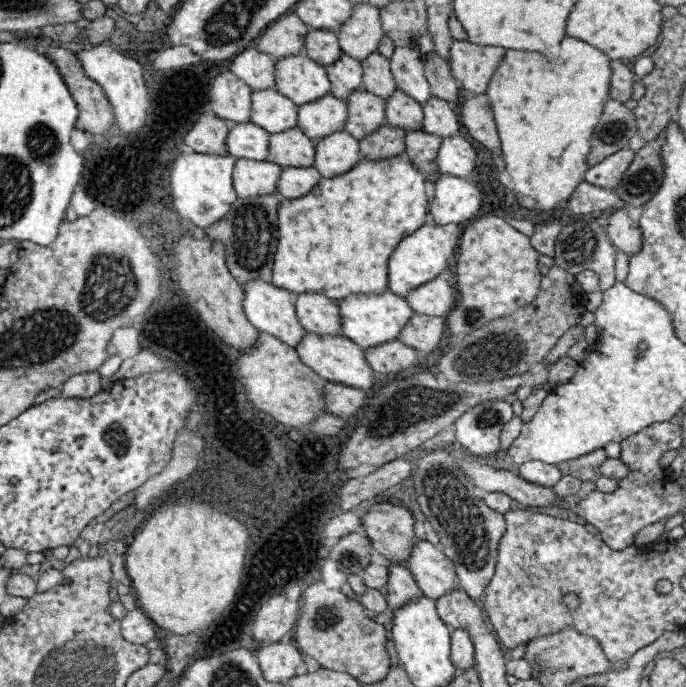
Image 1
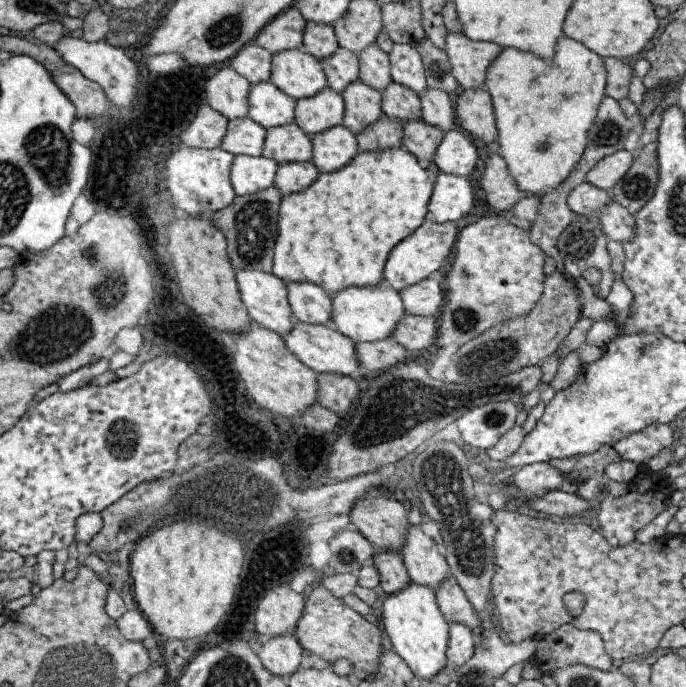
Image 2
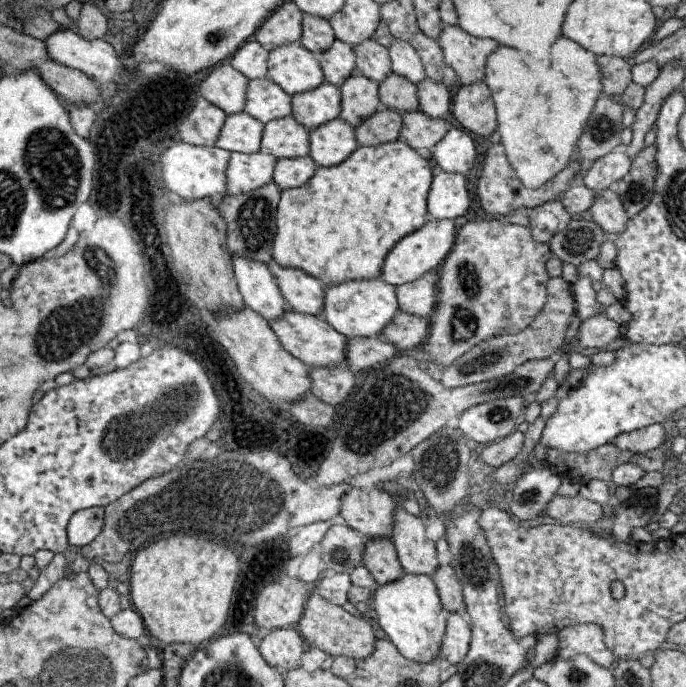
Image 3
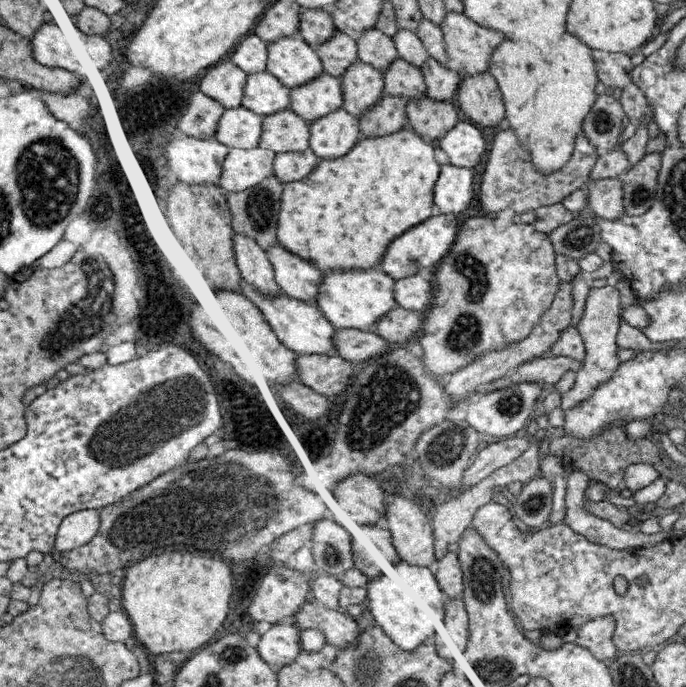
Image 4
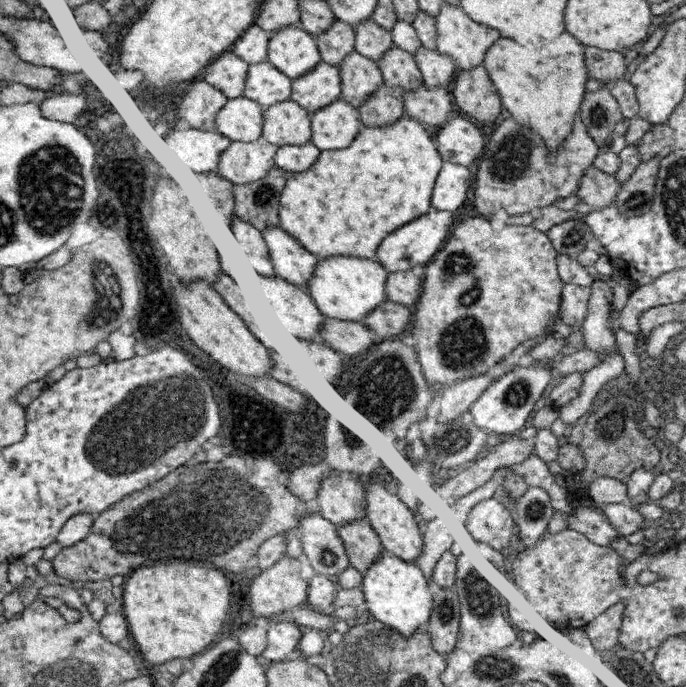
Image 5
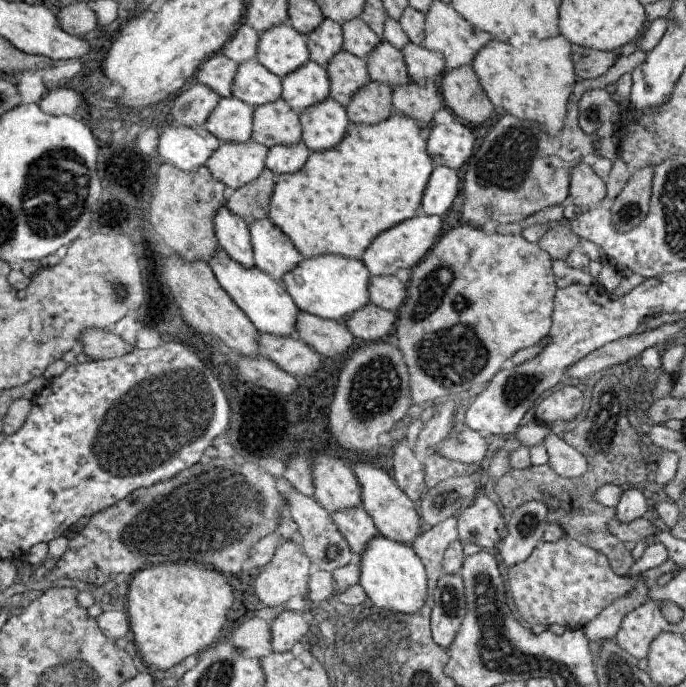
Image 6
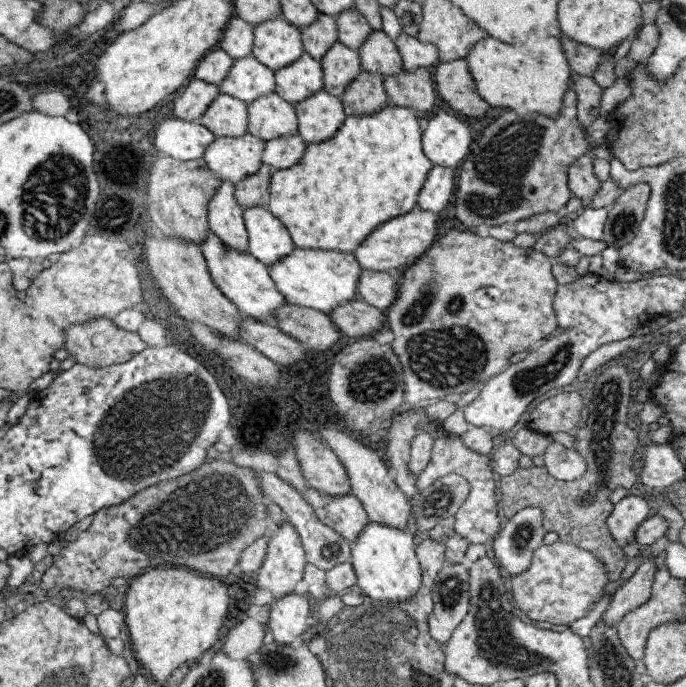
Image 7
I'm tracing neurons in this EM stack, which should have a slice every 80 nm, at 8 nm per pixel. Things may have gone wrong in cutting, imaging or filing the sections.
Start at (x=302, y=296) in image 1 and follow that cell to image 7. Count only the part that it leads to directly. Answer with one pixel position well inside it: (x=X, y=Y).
(x=267, y=239)

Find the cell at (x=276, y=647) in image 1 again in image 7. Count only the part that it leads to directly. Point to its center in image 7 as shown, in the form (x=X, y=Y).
(x=288, y=617)

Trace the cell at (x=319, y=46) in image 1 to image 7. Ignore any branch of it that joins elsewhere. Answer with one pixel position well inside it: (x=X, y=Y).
(x=295, y=7)

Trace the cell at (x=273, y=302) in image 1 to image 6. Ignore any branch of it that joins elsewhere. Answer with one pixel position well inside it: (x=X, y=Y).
(x=231, y=233)

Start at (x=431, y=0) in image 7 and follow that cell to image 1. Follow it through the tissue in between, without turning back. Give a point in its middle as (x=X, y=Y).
(x=472, y=66)

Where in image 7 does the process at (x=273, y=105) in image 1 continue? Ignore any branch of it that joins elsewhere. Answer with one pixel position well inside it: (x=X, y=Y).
(x=247, y=79)

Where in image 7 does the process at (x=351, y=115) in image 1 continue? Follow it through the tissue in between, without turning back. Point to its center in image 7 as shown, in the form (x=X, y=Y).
(x=340, y=65)

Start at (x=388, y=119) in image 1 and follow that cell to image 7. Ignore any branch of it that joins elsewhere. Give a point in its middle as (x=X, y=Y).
(x=378, y=54)

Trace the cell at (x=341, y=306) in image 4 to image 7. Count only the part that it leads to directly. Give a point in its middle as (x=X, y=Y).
(x=318, y=279)

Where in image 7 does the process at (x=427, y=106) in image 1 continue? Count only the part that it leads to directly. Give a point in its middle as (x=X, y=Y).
(x=415, y=54)

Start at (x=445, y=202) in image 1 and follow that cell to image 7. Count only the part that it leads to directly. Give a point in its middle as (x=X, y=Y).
(x=437, y=190)

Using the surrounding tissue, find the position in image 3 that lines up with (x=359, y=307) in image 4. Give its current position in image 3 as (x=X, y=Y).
(x=355, y=310)

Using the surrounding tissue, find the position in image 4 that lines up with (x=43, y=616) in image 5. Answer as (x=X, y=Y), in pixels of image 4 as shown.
(x=41, y=616)

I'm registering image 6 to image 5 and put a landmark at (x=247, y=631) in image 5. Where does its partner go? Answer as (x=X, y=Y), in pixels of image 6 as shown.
(x=252, y=627)

